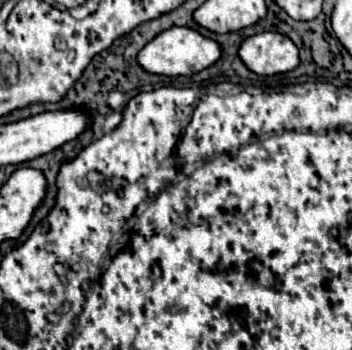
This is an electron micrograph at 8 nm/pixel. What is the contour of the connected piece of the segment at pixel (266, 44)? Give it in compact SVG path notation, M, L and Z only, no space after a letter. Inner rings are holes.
M271 31L247 37L239 47L239 57L257 75L279 75L299 65L299 49L293 41Z

